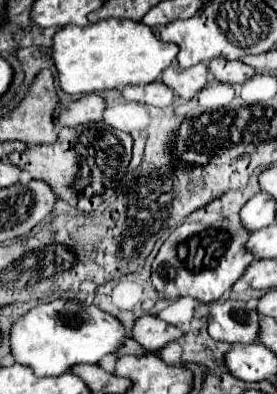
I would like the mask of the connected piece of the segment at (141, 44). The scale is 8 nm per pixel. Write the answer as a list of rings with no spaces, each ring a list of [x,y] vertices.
[[[105,19],[87,27],[77,27],[77,25],[65,25],[53,35],[53,45],[51,45],[51,59],[57,69],[57,79],[59,87],[67,95],[85,95],[85,93],[97,93],[103,89],[121,89],[125,85],[147,85],[155,79],[159,79],[161,71],[167,69],[179,47],[173,43],[159,43],[159,37],[153,35],[153,31],[143,25],[141,21],[127,21],[127,19]]]

